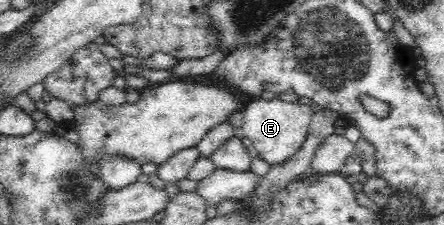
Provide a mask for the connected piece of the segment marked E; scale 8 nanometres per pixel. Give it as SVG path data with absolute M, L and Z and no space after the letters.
M258 98L246 103L238 128L244 131L245 141L249 143L256 156L266 160L270 165L282 164L304 144L312 114L312 109L306 101L292 103L280 99Z

